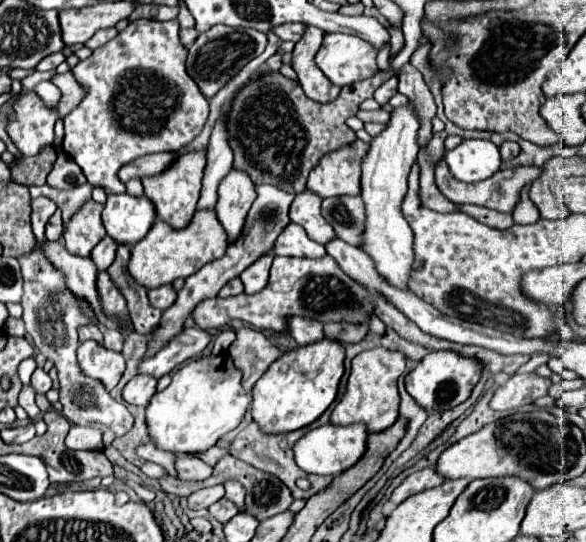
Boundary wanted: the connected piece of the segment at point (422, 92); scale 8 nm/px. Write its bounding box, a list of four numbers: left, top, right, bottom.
[398,61,436,147]

